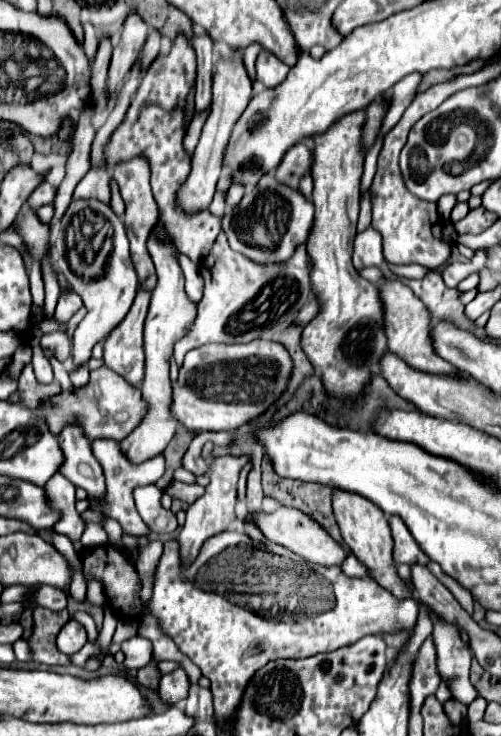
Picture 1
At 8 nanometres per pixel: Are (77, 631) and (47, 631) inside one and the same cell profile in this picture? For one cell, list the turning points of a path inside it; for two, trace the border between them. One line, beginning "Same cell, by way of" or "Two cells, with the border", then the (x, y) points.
Two cells, with the border (70, 619), (60, 629), (59, 635), (56, 639), (57, 648), (63, 654), (66, 654), (70, 657)

